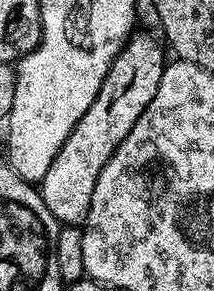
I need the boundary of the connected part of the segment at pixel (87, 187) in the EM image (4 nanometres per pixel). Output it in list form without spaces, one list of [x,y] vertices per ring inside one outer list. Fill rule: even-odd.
[[[133,32],[114,63],[110,63],[110,71],[106,71],[106,79],[102,79],[102,87],[98,87],[94,103],[86,107],[86,115],[78,119],[66,143],[62,143],[58,155],[54,155],[54,163],[50,163],[46,175],[38,182],[42,199],[46,207],[50,207],[50,215],[54,215],[61,226],[79,226],[87,217],[94,183],[98,183],[102,167],[110,163],[110,155],[114,155],[122,139],[130,135],[130,127],[138,123],[138,115],[146,111],[150,99],[154,99],[154,91],[158,91],[166,64],[166,49],[150,34],[140,32]]]

